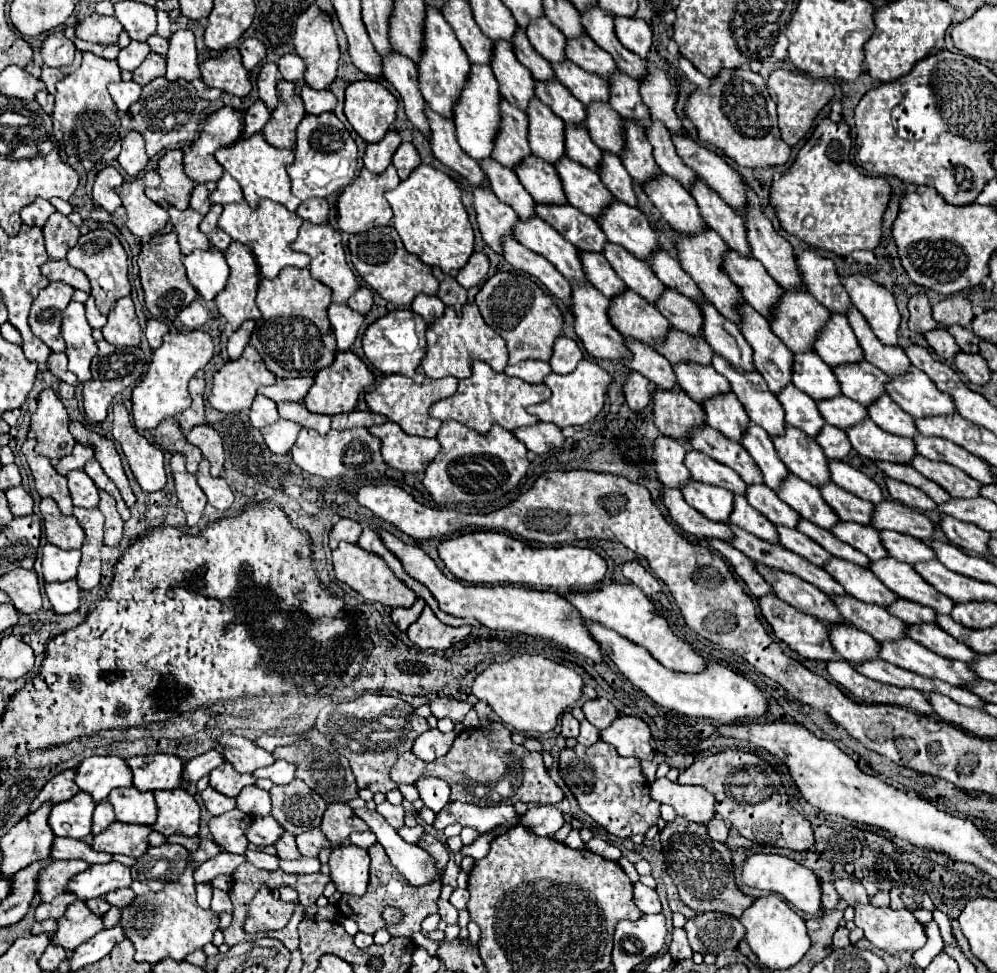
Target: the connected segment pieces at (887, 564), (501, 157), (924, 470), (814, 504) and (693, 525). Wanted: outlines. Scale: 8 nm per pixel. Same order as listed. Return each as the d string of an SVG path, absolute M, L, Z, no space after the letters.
M885 558L871 562L869 570L875 576L879 576L879 580L901 598L917 602L921 606L929 606L937 614L951 614L951 608L955 606L955 602L949 596L935 592L935 588L931 588L909 564Z
M503 100L501 104L501 114L503 114L503 122L501 122L499 136L495 140L493 158L499 164L515 170L519 162L523 162L527 156L533 154L527 140L529 120L527 120L527 114L511 106L507 100Z
M915 456L911 460L911 466L919 470L925 478L937 482L941 488L945 488L953 498L977 498L981 484L977 480L971 480L963 470L947 464L947 462L933 462L923 456Z
M793 474L783 482L783 486L777 494L795 512L799 512L801 518L813 522L819 528L831 530L835 524L841 522L839 516L835 516L835 512L831 512L831 506L823 500L821 492L815 486L799 480Z
M663 486L663 502L665 502L671 518L675 520L675 524L679 528L683 528L687 534L691 534L699 540L717 538L723 542L731 542L735 538L729 524L719 524L719 522L707 520L701 512L697 512L683 500L683 494L679 490L669 490Z

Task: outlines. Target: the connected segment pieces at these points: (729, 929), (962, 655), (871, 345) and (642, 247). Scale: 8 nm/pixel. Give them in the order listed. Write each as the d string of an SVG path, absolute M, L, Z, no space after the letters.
M707 912L687 920L685 932L693 952L719 954L723 950L737 948L745 928L735 916L723 912Z
M915 624L909 626L909 636L929 648L931 652L939 656L947 656L951 660L963 660L965 664L971 664L977 658L977 652L967 648L965 644L959 644L953 636L943 632L937 624Z
M855 306L849 308L847 318L849 318L849 324L851 324L855 336L859 338L859 346L863 348L865 360L869 364L877 366L879 370L883 370L891 378L905 376L909 372L911 362L905 354L905 350L899 348L899 346L879 344L879 340L875 340L873 332L871 332L871 328L867 328L867 322L863 320L863 314Z
M615 200L601 216L599 226L603 228L609 242L623 246L639 260L647 260L659 250L657 232L651 228L647 216L627 204Z

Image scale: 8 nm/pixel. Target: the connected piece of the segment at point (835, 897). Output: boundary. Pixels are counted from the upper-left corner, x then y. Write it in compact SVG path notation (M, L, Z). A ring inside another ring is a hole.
M823 882L823 910L833 910L839 904L839 894L831 882Z

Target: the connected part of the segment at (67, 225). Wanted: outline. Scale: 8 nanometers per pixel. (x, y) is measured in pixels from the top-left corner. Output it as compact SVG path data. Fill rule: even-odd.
M53 212L47 224L43 226L45 234L45 246L51 260L61 260L67 256L67 252L77 244L79 240L79 228L63 214Z

